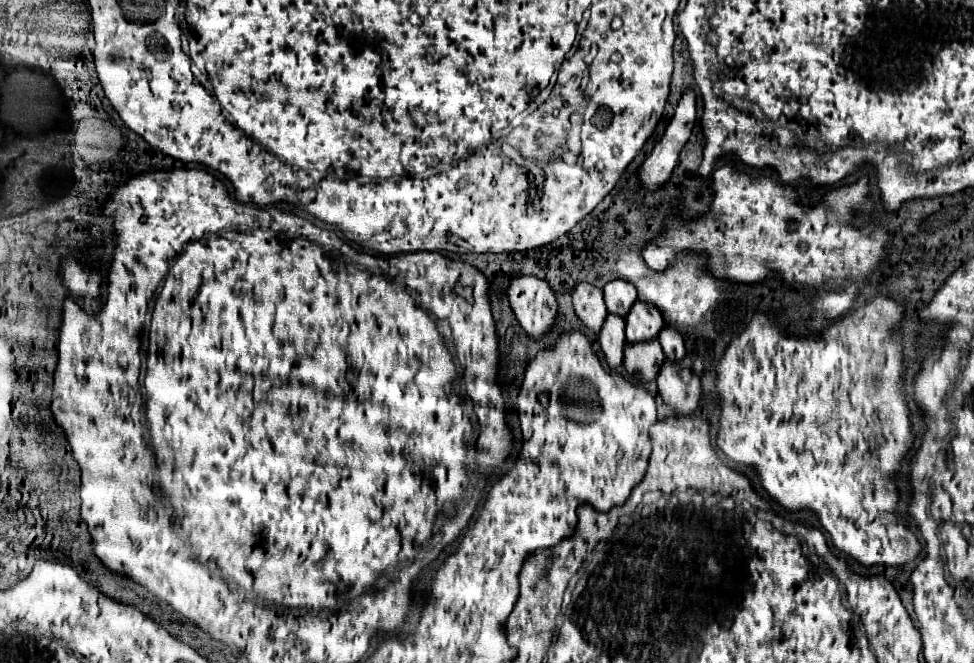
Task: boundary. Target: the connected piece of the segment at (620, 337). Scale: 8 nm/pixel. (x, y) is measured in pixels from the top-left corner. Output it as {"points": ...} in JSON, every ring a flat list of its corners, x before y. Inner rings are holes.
{"points":[[608,314,606,322,598,334,598,342,600,342,600,350,608,362,610,368,620,366,620,358,622,358,622,350,624,350,624,318,616,316,616,314]]}

